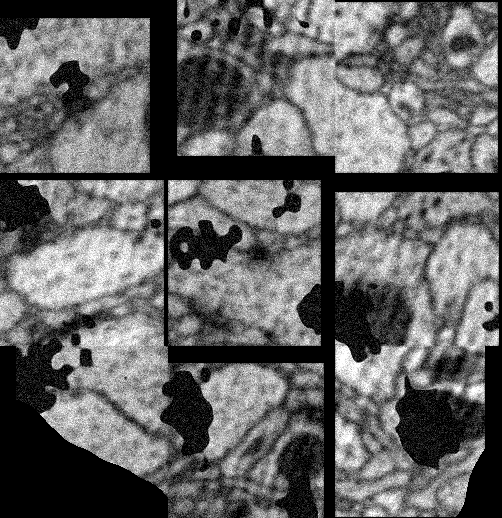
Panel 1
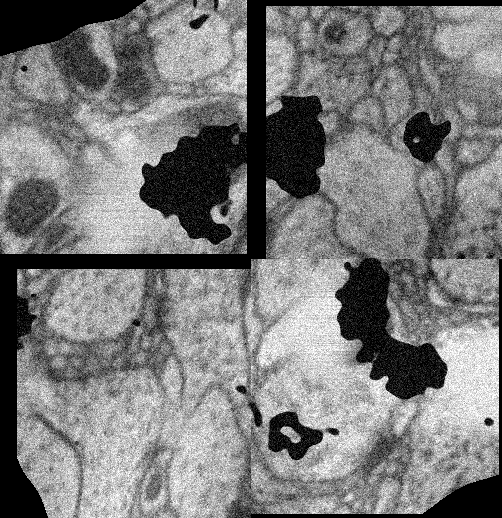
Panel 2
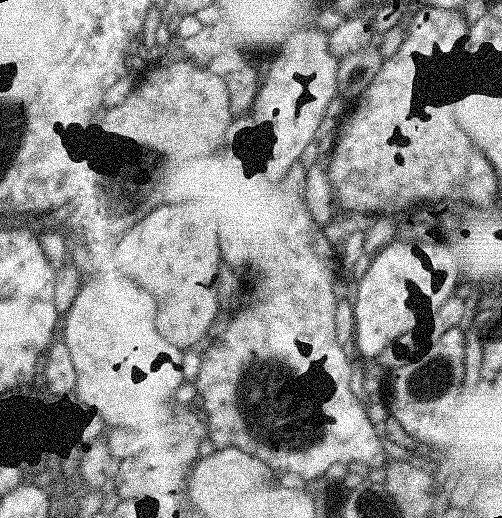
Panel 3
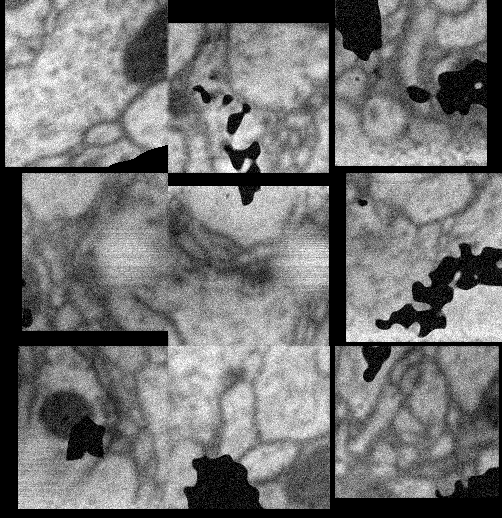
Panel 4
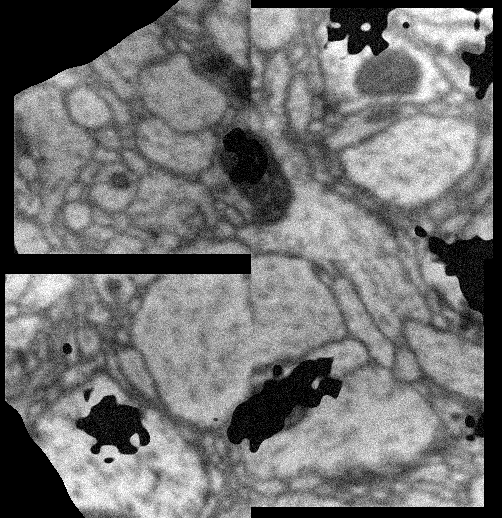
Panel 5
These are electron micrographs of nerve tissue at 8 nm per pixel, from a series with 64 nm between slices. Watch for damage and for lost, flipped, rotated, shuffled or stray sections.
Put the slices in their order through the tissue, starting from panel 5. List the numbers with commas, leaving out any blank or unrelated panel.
5, 2, 3, 1, 4

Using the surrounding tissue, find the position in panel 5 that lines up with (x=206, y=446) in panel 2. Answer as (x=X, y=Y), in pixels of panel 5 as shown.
(x=441, y=356)

